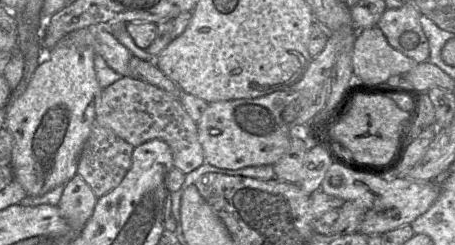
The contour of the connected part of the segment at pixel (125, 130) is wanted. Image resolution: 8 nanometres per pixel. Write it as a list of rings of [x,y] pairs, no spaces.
[[[123,76],[101,91],[96,105],[94,119],[100,126],[112,130],[134,148],[152,139],[166,142],[172,152],[173,165],[188,174],[204,162],[203,148],[199,142],[197,122],[187,114],[179,98],[172,97],[164,90]]]

